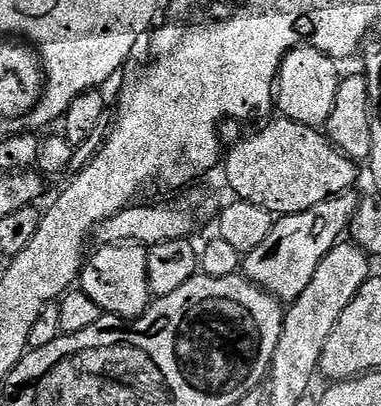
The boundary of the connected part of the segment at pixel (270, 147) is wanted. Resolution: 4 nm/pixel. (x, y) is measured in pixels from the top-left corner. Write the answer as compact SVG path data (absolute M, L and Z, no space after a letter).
M284 117L278 121L268 121L264 130L241 139L232 150L230 147L226 151L227 182L238 201L257 204L257 208L282 216L305 212L354 187L351 185L359 174L355 167L358 165L342 154L326 133Z

